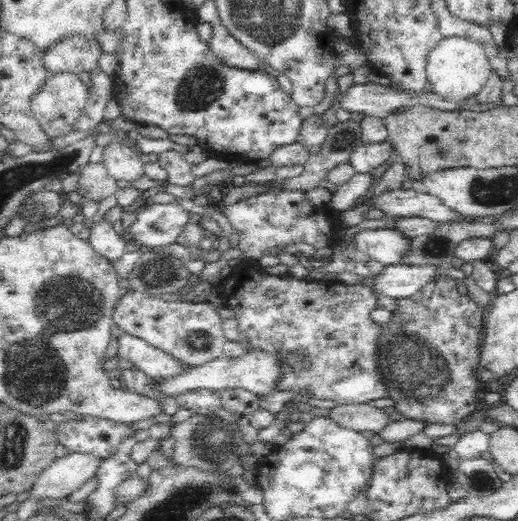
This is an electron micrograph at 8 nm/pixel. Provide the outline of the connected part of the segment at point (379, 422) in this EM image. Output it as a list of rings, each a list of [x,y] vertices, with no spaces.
[[[368,403],[341,405],[330,408],[328,414],[340,427],[357,432],[381,432],[388,425],[388,416],[380,408],[372,408]]]

